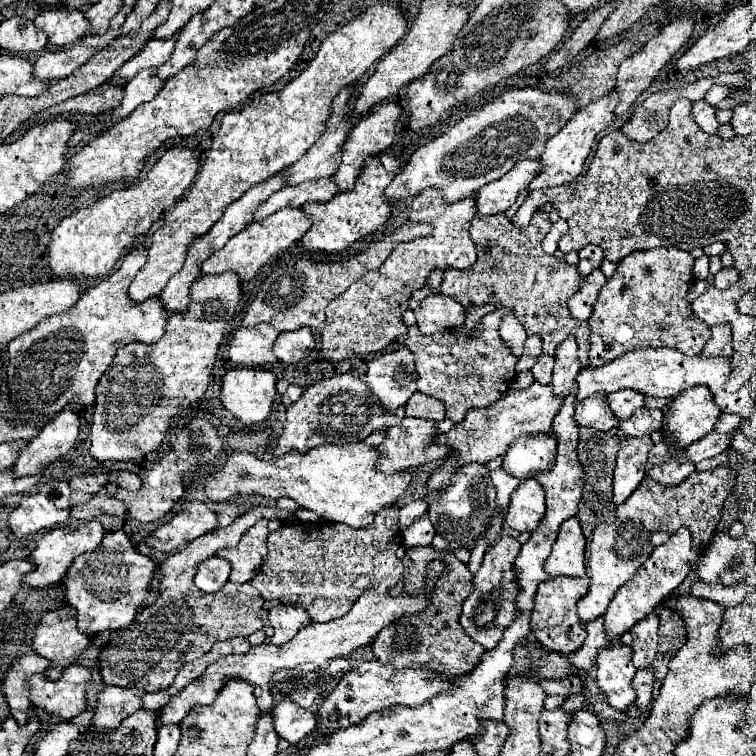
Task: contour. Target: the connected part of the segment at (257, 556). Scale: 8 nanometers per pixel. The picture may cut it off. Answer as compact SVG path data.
M259 519L251 529L247 529L233 549L221 549L217 555L231 563L231 577L233 583L247 583L261 565L267 561L267 519Z

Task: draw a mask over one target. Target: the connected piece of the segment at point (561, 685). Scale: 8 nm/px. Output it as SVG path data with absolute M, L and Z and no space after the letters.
M567 677L565 681L539 681L539 685L547 695L561 695L565 699L583 691L579 677Z

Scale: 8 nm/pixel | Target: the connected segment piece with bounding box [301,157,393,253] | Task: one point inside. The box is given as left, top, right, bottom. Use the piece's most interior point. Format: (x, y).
(349, 216)

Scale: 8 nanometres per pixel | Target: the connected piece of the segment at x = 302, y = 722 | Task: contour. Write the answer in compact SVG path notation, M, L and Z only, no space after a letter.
M281 701L273 707L273 725L279 737L289 743L299 743L315 729L317 719L309 709L303 709L293 701Z

